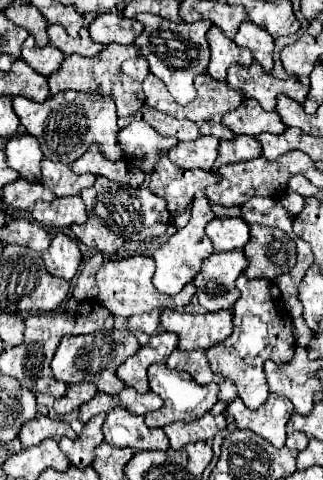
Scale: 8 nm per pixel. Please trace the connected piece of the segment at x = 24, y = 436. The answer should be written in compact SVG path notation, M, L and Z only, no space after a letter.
M37 414L33 420L25 422L21 432L19 432L19 440L25 448L39 444L45 438L55 438L59 440L61 436L69 436L69 438L77 438L77 432L63 420L51 420L47 416Z

